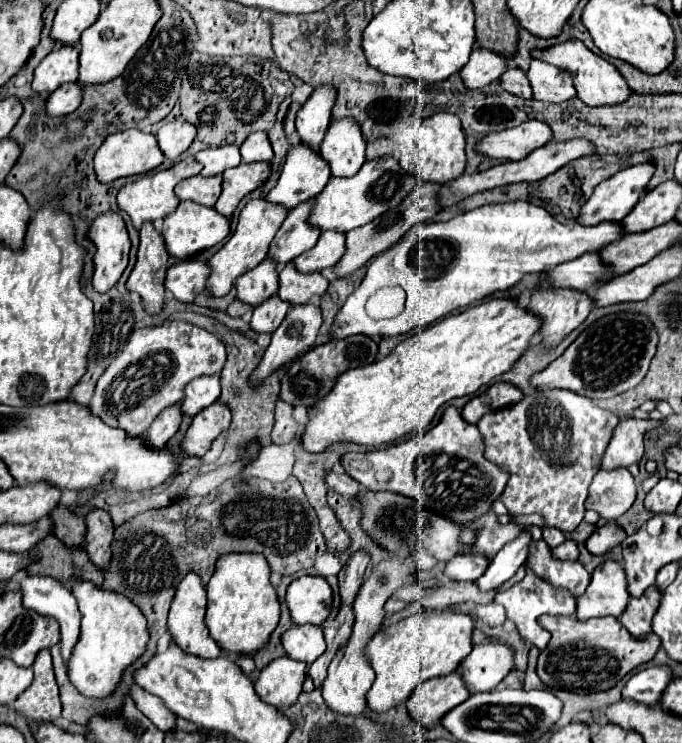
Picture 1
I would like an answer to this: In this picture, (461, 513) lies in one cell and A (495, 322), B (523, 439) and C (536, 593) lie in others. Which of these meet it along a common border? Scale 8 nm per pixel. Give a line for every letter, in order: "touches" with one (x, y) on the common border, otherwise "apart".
A: touches (400, 439)
B: touches (491, 461)
C: apart

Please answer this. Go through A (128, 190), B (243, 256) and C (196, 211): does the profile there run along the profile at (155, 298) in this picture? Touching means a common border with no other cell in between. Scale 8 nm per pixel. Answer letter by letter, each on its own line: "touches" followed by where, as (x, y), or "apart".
A: touches (143, 224)
B: apart
C: touches (165, 245)

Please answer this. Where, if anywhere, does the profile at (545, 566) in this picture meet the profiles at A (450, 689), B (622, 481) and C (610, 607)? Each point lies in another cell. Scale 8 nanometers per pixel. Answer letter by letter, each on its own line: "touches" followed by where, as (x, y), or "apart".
A: apart
B: apart
C: touches (586, 588)

